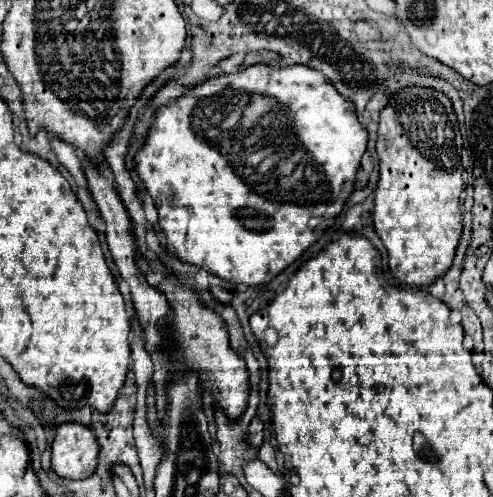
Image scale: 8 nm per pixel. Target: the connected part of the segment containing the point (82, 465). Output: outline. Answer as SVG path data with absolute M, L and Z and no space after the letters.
M64 422L56 426L52 442L52 470L68 480L92 476L98 458L98 442L90 426Z

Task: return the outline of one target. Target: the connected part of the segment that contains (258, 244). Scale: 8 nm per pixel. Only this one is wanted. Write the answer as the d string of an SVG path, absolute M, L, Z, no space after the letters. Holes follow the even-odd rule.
M254 64L248 68L240 68L232 74L220 74L220 76L208 78L206 82L192 86L184 96L168 102L166 106L160 106L156 110L156 116L148 130L144 146L134 156L134 162L136 162L136 172L140 180L144 182L148 194L156 204L158 218L160 218L158 224L164 230L168 246L176 252L176 256L186 264L194 264L206 272L220 276L222 280L228 280L234 284L258 286L268 282L268 272L276 276L286 266L290 266L312 242L316 242L316 236L320 230L326 230L328 226L332 226L334 218L340 214L348 194L354 188L354 176L360 166L360 158L366 152L366 144L368 144L366 128L356 120L356 112L352 104L344 100L336 92L336 88L332 88L332 84L324 78L324 74L304 64L294 64L284 68ZM210 110L214 112L212 116L208 116Z

